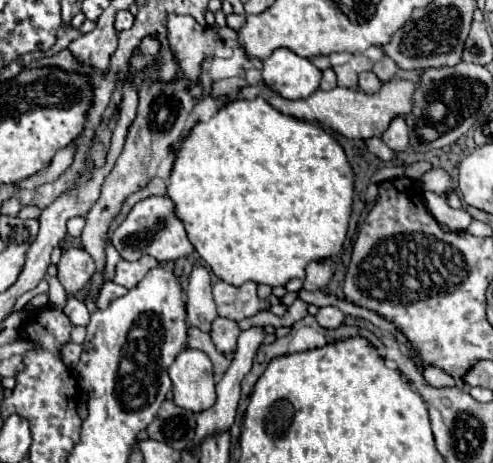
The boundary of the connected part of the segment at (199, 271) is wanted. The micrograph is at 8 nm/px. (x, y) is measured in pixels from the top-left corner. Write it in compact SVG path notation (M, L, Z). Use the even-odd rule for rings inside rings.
M197 266L189 278L187 316L189 316L189 324L203 332L211 332L211 324L217 318L217 310L215 310L215 302L213 302L213 294L211 294L209 272L203 266Z

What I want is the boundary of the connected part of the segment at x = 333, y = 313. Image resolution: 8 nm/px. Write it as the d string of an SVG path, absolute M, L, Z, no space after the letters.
M337 306L319 308L319 312L317 312L315 318L317 318L319 326L325 328L325 330L335 330L335 328L339 328L345 322L345 314Z

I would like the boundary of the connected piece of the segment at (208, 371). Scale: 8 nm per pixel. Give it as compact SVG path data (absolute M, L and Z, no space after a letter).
M185 348L169 368L173 402L191 412L203 412L215 404L213 364L205 352Z

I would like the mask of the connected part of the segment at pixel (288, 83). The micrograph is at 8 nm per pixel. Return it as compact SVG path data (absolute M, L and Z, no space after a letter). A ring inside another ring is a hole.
M279 48L263 60L261 76L269 88L287 100L309 98L321 82L321 70L287 48Z

